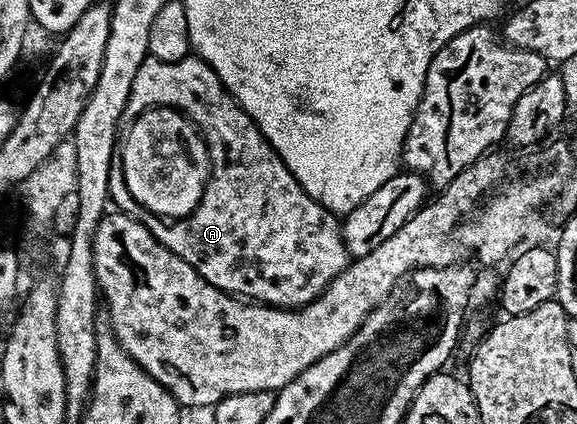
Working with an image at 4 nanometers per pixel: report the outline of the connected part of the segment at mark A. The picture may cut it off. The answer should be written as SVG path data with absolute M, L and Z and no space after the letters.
M147 58L142 63L136 78L132 82L132 90L126 103L125 115L148 116L148 114L154 114L154 112L172 112L172 114L176 114L178 118L182 118L188 124L190 138L182 140L182 148L184 148L188 160L192 162L194 170L198 170L198 174L202 176L200 194L206 194L206 198L200 204L200 212L194 218L190 218L188 222L176 226L170 232L161 232L157 236L159 242L164 247L175 252L184 262L191 264L207 282L219 288L220 291L229 292L251 302L268 304L271 308L292 308L297 310L305 306L305 304L312 303L346 269L348 253L346 251L346 243L342 237L342 225L339 217L335 213L329 212L319 200L312 199L303 190L298 179L290 173L288 166L278 157L277 150L266 141L266 137L258 129L252 117L243 110L237 98L223 86L221 78L215 74L214 69L205 60L201 58L187 58L185 60L177 60L176 62L164 62L163 60Z

